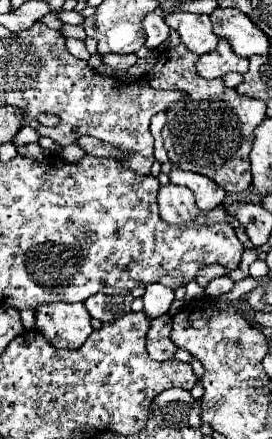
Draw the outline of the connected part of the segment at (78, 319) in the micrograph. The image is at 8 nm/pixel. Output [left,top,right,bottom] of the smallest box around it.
[35,302,91,348]

